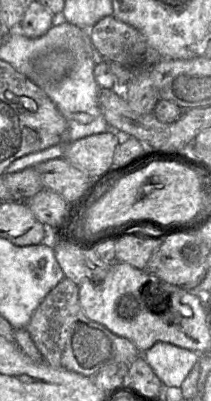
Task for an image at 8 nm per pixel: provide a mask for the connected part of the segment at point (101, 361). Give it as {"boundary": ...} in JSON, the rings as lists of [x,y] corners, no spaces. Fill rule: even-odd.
{"boundary":[[[66,277],[39,304],[26,329],[44,362],[54,368],[67,369],[88,377],[94,377],[113,363],[130,366],[141,356],[130,340],[114,334],[86,316],[79,302],[79,285]]]}

